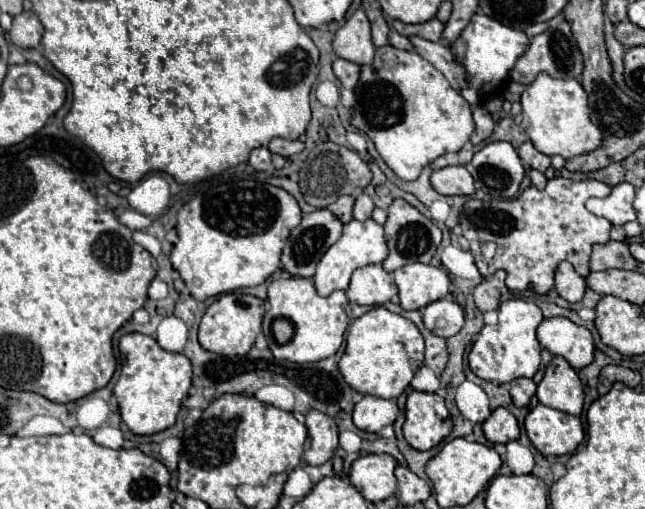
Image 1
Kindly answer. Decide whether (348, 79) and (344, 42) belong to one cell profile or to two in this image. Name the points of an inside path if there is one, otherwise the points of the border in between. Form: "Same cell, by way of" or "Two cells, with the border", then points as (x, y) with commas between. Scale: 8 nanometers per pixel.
Two cells, with the border (336, 57), (343, 58), (343, 60), (349, 60), (349, 62), (354, 62), (355, 64), (359, 64), (359, 66), (362, 67)

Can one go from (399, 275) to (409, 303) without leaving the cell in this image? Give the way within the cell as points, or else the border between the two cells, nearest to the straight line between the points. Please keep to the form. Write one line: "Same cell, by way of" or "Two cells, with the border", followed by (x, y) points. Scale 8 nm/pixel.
Same cell, by way of (404, 289)

